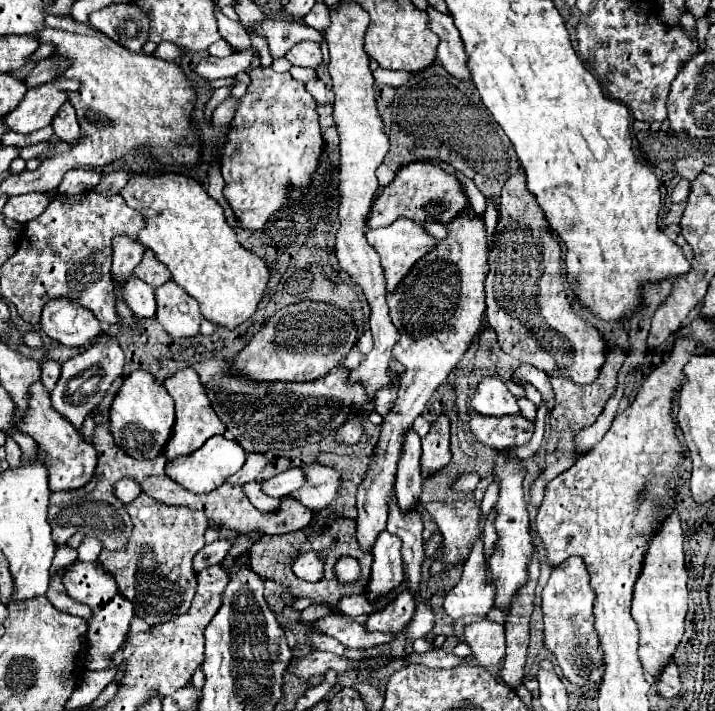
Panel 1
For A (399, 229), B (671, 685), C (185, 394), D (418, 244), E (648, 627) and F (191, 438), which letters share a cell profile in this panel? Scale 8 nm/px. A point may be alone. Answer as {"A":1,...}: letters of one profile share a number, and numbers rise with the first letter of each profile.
{"A":1,"B":2,"C":3,"D":1,"E":4,"F":3}

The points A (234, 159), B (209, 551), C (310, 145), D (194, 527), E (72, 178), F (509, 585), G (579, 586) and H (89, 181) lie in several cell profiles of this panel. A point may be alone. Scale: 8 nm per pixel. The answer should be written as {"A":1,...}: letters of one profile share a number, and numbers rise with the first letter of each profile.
{"A":1,"B":2,"C":1,"D":3,"E":4,"F":5,"G":6,"H":4}

